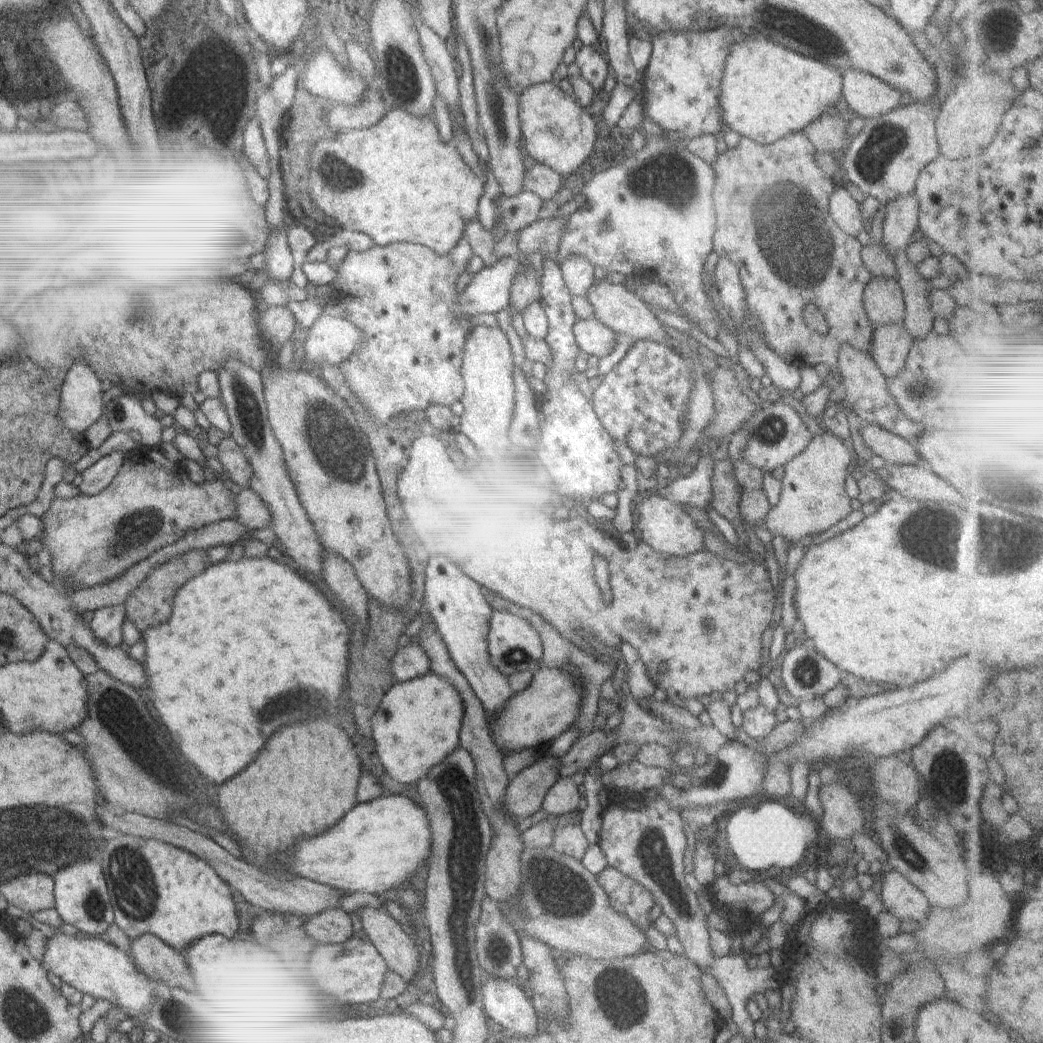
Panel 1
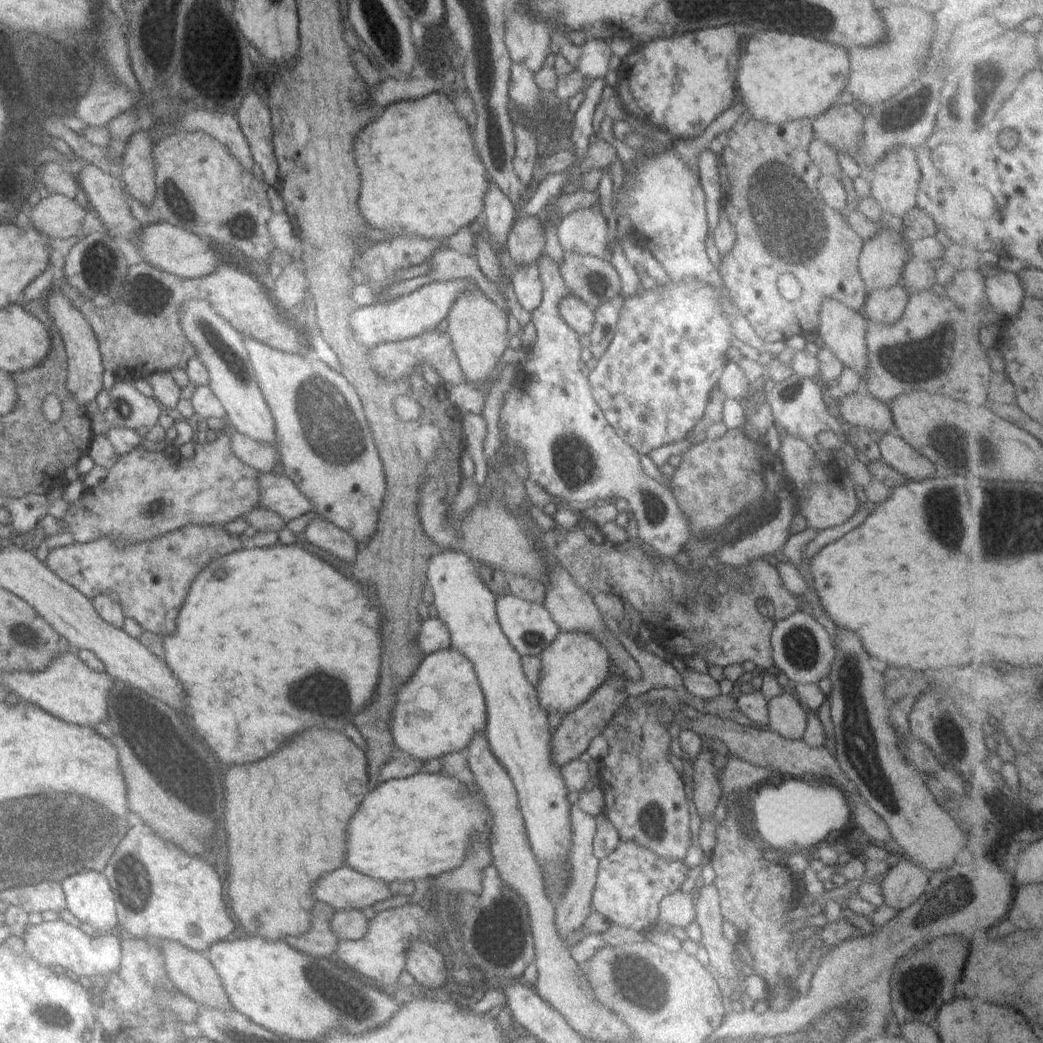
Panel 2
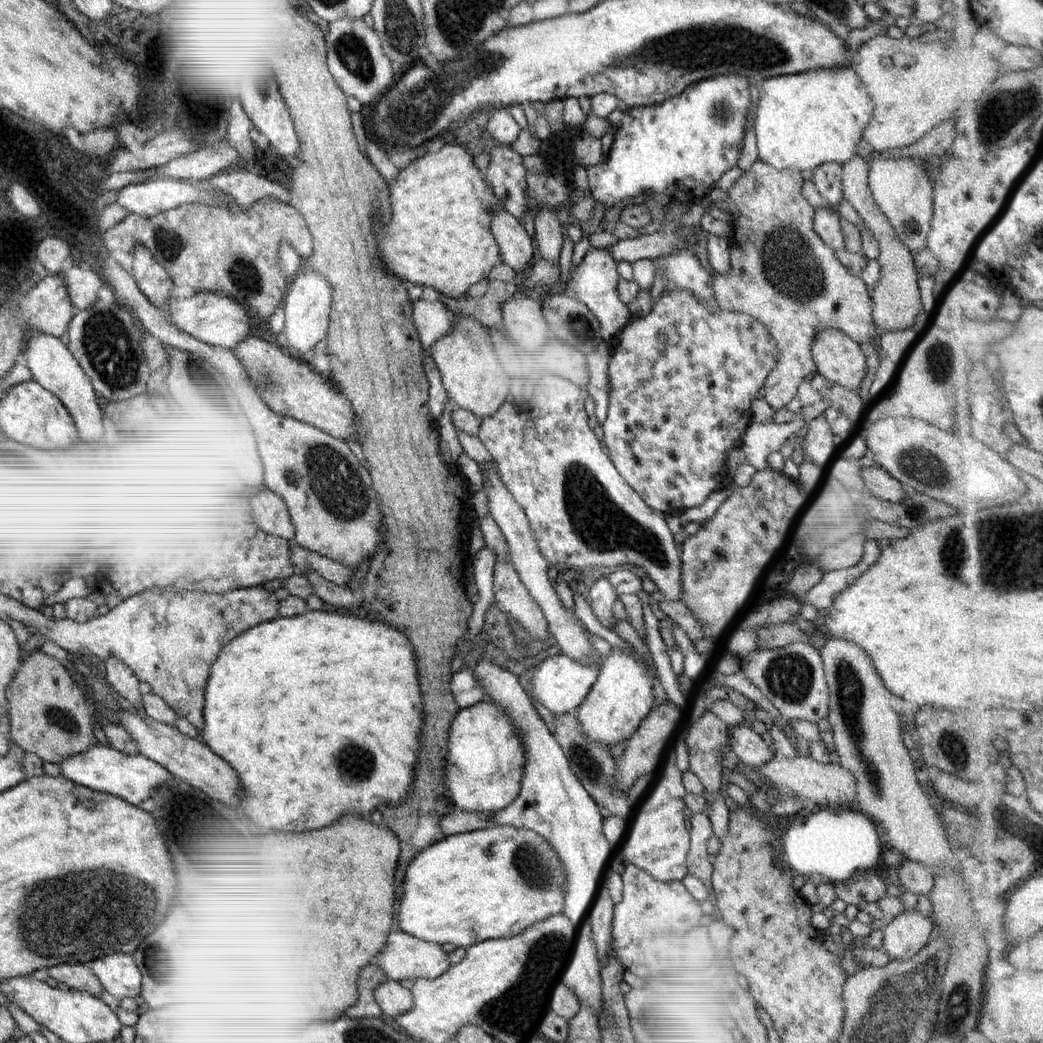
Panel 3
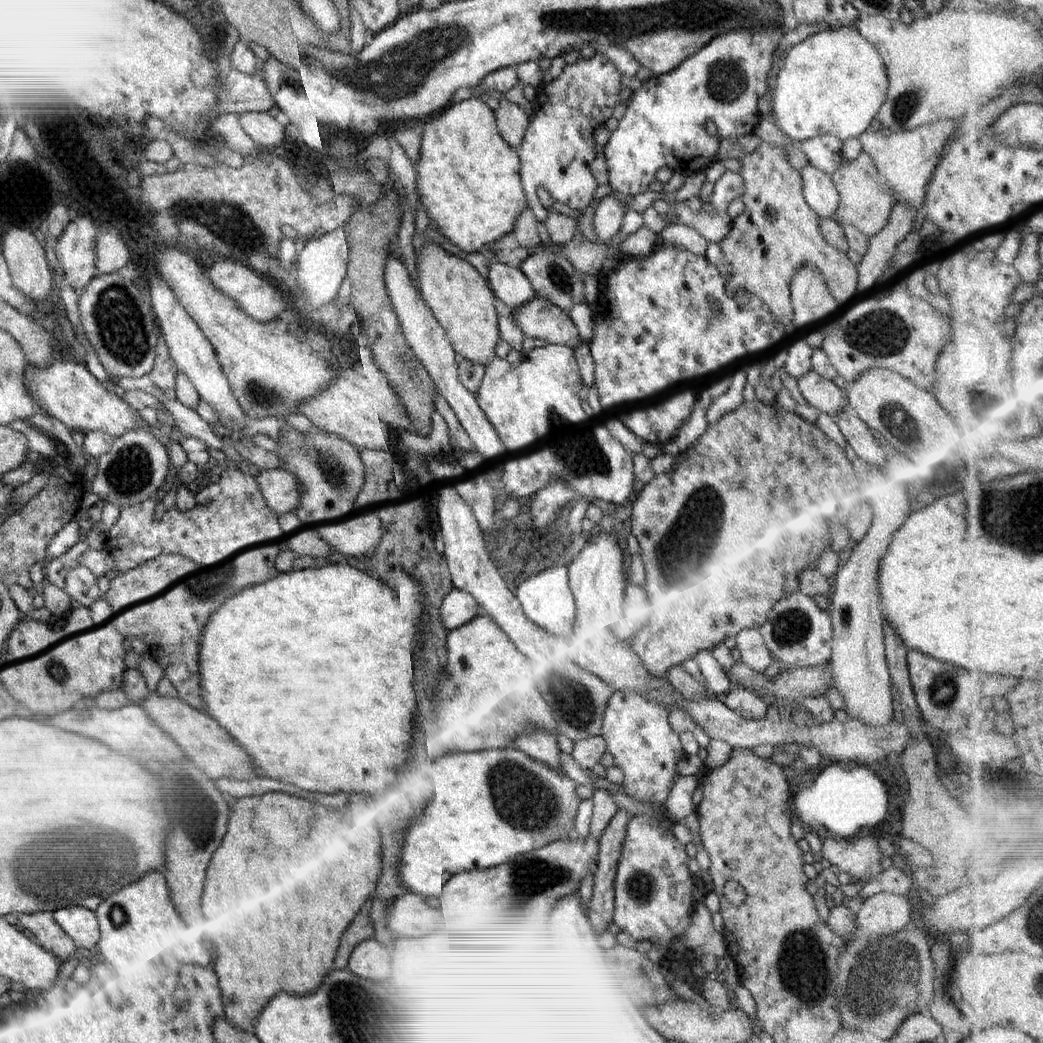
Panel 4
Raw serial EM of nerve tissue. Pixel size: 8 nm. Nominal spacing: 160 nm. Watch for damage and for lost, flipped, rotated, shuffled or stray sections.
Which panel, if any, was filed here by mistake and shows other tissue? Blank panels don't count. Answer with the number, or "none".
none

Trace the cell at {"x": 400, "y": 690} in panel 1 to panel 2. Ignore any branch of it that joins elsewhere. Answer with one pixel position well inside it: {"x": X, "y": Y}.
{"x": 438, "y": 712}

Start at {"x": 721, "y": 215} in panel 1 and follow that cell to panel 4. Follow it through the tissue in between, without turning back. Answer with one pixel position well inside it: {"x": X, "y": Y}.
{"x": 779, "y": 232}

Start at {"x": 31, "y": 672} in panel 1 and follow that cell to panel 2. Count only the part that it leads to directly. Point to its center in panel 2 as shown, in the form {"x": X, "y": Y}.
{"x": 67, "y": 689}

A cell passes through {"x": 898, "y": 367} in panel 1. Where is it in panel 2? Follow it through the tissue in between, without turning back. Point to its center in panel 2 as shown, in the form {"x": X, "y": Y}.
{"x": 886, "y": 307}

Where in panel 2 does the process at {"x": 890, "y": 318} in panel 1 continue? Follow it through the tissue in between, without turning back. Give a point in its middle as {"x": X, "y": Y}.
{"x": 882, "y": 259}

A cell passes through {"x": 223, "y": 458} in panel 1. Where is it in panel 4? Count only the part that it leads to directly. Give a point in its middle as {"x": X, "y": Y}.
{"x": 282, "y": 492}

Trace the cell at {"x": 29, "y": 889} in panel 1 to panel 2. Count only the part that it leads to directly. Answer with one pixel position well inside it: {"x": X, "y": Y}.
{"x": 46, "y": 897}

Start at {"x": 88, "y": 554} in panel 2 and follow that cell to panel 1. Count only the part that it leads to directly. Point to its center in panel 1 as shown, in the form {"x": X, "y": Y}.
{"x": 150, "y": 605}

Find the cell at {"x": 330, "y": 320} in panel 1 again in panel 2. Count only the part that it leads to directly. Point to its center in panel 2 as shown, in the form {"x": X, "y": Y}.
{"x": 407, "y": 318}

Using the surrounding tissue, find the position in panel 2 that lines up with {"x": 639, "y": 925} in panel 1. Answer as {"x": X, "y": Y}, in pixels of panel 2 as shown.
{"x": 645, "y": 908}

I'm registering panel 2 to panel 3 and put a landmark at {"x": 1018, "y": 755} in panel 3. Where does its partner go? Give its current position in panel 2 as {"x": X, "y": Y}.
{"x": 1010, "y": 724}

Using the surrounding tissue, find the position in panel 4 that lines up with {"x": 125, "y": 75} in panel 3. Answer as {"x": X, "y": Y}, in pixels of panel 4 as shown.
{"x": 141, "y": 37}

